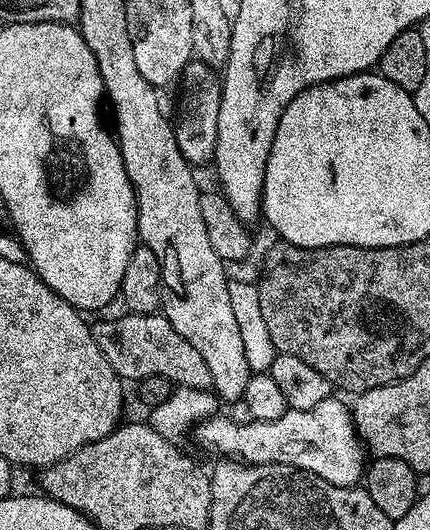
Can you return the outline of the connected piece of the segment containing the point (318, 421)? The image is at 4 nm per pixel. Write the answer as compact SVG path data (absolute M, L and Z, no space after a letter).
M333 397L314 405L314 409L293 411L289 409L274 421L252 419L248 423L235 423L223 413L205 419L199 428L200 439L224 459L235 459L241 463L281 463L330 481L330 485L355 487L364 478L366 470L366 448L356 434L349 404Z

